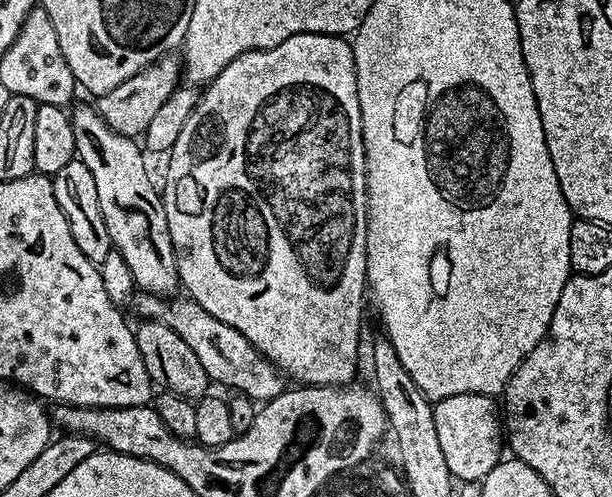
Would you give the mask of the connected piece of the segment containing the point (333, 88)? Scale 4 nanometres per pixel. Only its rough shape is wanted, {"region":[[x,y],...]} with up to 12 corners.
{"region":[[354,48],[236,57],[169,156],[185,294],[355,382]]}

